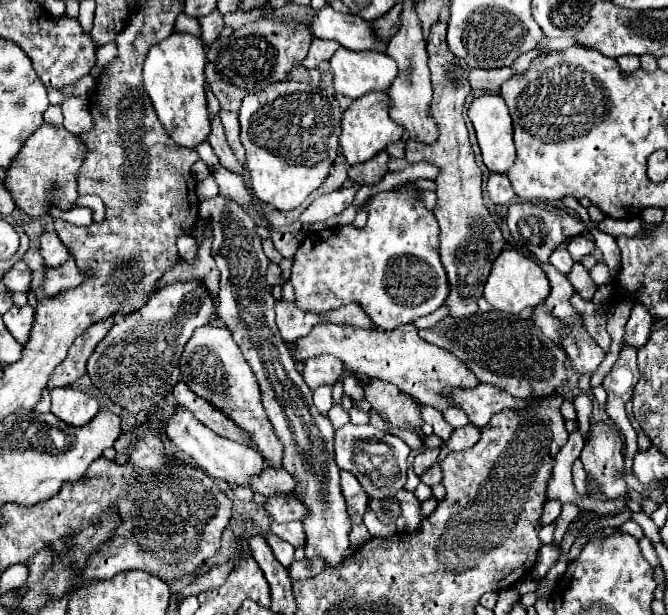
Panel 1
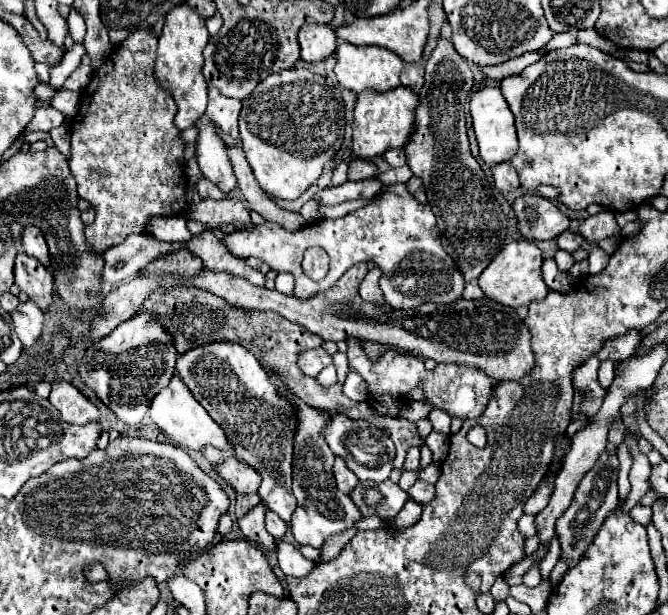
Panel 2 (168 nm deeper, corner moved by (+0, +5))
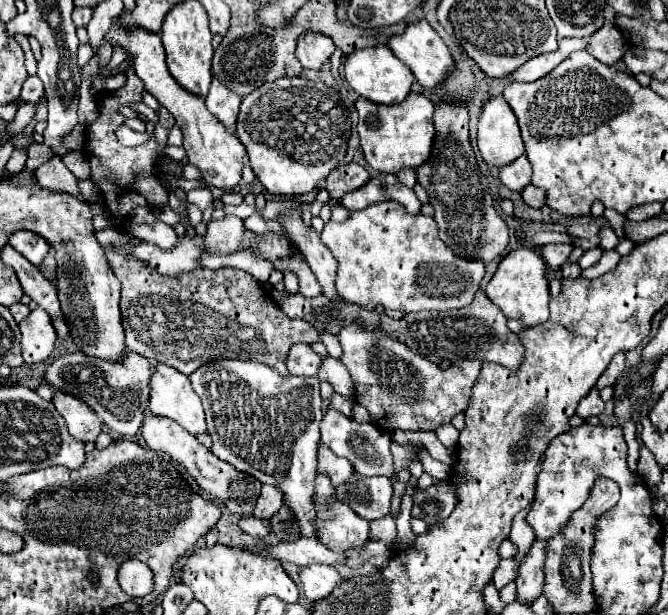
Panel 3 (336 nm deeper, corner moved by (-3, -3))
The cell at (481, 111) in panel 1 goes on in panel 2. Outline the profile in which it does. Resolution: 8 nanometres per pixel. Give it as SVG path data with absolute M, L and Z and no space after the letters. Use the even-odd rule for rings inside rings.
M486 86L478 92L474 92L470 98L470 114L472 114L472 122L474 122L476 140L480 146L480 158L486 164L508 162L518 152L518 138L516 138L516 128L514 128L514 116L510 112L508 102L504 100L500 88Z

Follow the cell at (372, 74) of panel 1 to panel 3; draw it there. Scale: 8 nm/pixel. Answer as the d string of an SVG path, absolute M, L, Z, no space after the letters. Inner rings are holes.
M385 44L349 54L345 58L345 78L349 82L349 88L355 90L359 96L375 104L387 104L387 106L401 102L409 94L411 84L415 82L411 70L407 70L407 66Z

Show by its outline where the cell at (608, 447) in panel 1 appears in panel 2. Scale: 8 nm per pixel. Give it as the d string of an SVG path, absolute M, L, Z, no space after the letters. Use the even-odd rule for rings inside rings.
M606 450L600 456L600 460L594 464L594 468L580 480L570 508L558 518L556 536L560 542L560 558L566 560L568 568L574 568L580 562L580 558L584 556L588 544L592 544L592 540L594 540L596 532L600 530L608 512L612 512L612 508L618 506L616 476L618 476L618 458L616 458L616 454Z

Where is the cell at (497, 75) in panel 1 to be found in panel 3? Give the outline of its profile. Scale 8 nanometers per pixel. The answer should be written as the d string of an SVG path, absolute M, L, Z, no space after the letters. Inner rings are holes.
M569 38L569 40L563 40L559 44L559 48L551 54L543 54L543 56L535 56L531 60L527 60L527 64L523 64L523 68L515 70L511 74L511 80L515 82L535 82L543 76L547 76L557 64L561 64L571 52L575 50L583 50L585 48L585 40L583 38Z

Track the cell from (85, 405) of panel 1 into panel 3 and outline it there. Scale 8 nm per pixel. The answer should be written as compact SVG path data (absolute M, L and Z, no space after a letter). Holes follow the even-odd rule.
M55 392L53 396L53 404L55 410L65 418L69 434L81 442L95 442L99 432L101 432L101 422L95 416L95 412L83 404L83 400L63 394L63 392Z

